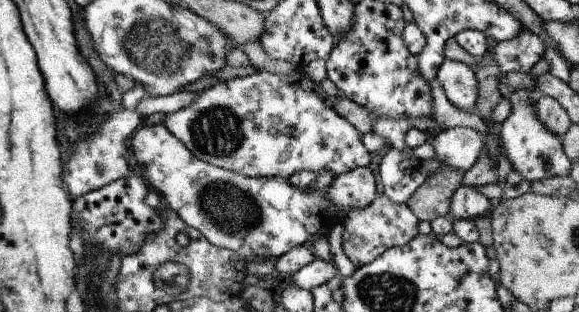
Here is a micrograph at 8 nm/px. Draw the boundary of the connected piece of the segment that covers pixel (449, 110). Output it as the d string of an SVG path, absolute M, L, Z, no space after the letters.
M438 77L434 79L434 81L430 81L430 85L433 86L434 94L432 99L432 103L434 103L434 115L432 115L432 119L434 119L440 127L472 127L472 129L476 129L476 131L480 131L482 135L486 136L486 133L488 133L490 129L488 129L489 126L480 119L478 112L466 113L465 111L456 109L456 107L446 99L444 89L442 89Z

